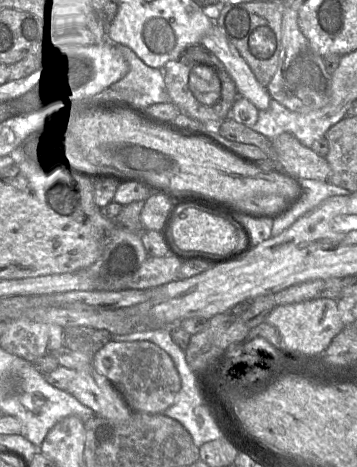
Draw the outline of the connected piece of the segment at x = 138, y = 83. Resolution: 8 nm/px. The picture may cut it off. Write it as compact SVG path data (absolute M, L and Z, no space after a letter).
M118 44L117 50L128 63L129 71L121 80L112 84L109 88L113 90L132 90L139 92L133 96L133 104L145 108L148 108L155 103L163 103L169 101L163 76L163 68L156 69L146 65L132 49L125 45Z

